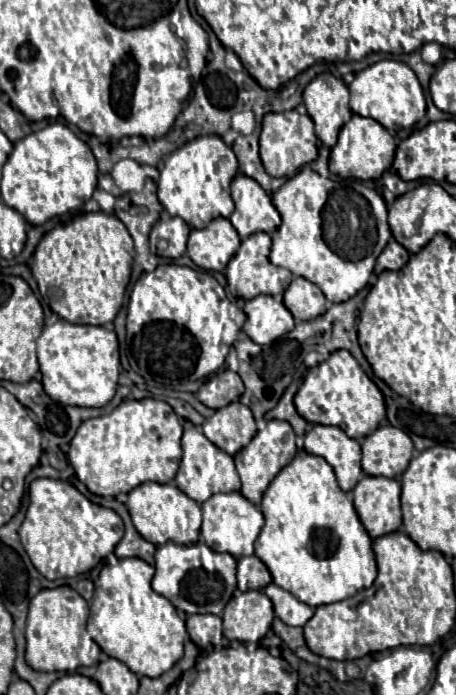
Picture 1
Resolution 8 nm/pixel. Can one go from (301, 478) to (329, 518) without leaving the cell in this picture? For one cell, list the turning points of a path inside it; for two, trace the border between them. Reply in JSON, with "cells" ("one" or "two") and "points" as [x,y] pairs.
{"cells":"one","points":[[323,494]]}

